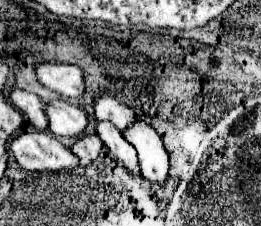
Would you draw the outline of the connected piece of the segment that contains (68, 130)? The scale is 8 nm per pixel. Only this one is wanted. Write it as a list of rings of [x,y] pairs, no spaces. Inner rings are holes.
[[[53,100],[45,106],[49,118],[49,130],[55,136],[63,138],[81,138],[89,124],[89,116],[79,106],[73,106],[65,100]]]

